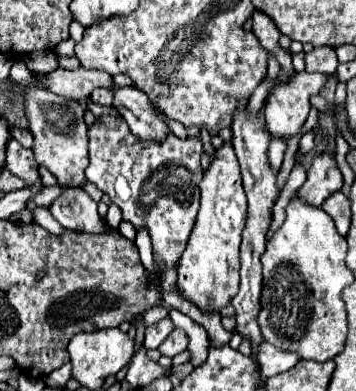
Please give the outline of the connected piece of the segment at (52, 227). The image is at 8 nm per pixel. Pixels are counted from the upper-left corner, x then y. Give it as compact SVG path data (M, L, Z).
M35 207L33 209L33 219L41 225L41 227L45 227L49 233L63 233L65 229L55 221L55 217L51 215L51 211L49 211L49 207Z

